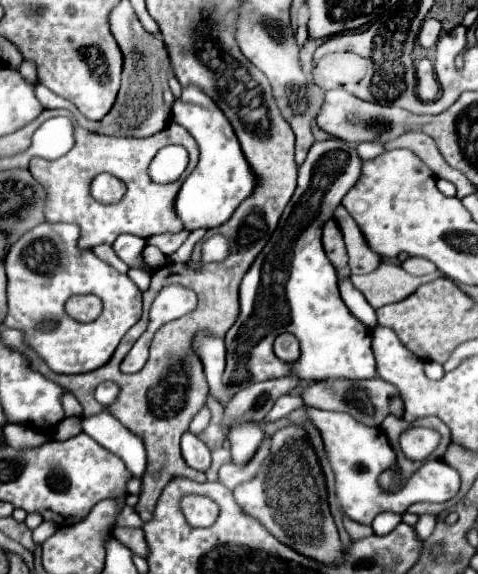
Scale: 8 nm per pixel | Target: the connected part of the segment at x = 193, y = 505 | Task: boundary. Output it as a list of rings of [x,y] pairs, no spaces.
[[[185,496],[181,500],[181,510],[191,526],[211,526],[219,516],[219,506],[205,496]]]

